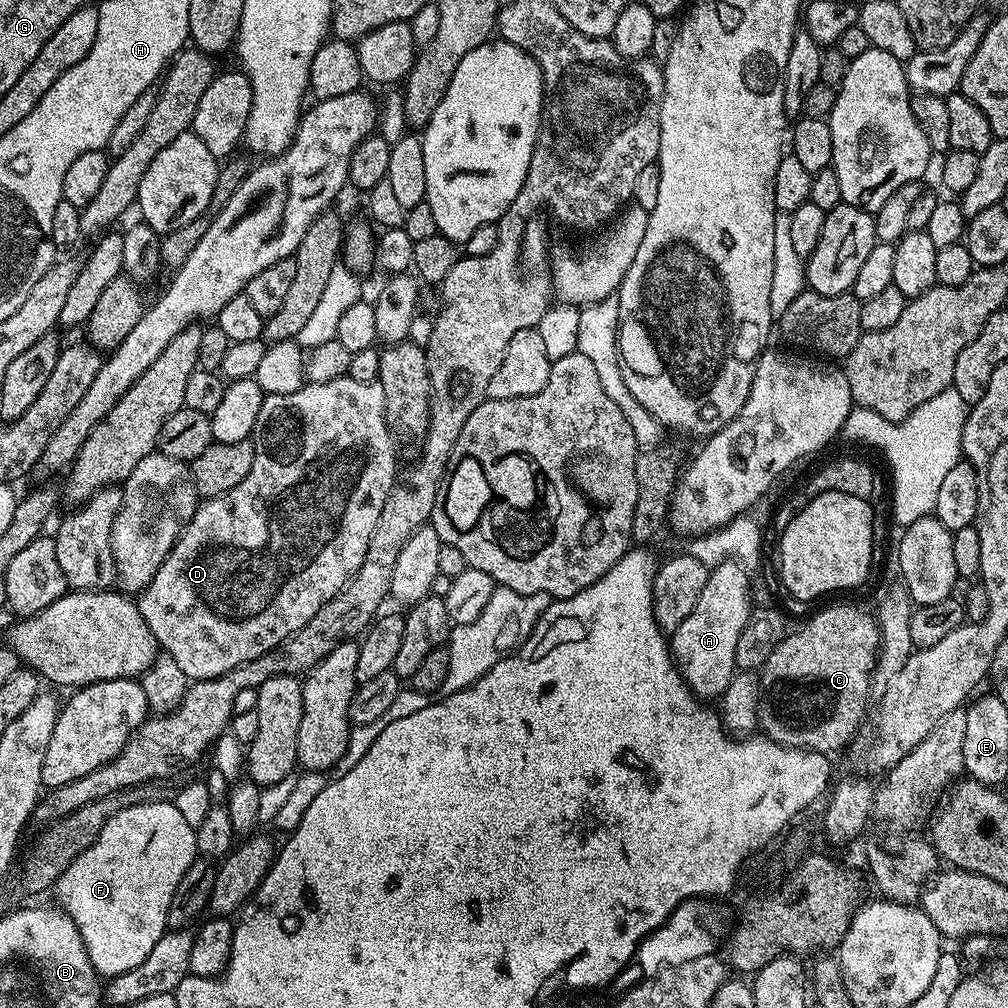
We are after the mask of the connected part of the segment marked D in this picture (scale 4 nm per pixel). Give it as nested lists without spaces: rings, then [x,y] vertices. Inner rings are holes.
[[[346,375],[334,378],[334,382],[305,383],[294,393],[265,395],[250,439],[254,446],[254,466],[250,466],[250,474],[246,474],[246,478],[242,478],[234,490],[205,499],[197,507],[196,513],[174,542],[170,554],[166,554],[162,566],[158,566],[158,574],[154,574],[154,578],[138,596],[140,613],[146,626],[150,626],[150,634],[154,634],[157,645],[168,652],[174,662],[178,662],[182,674],[186,674],[192,682],[218,678],[246,662],[254,662],[254,658],[262,658],[262,654],[274,651],[280,643],[302,630],[302,626],[306,626],[306,622],[310,622],[310,618],[314,618],[314,614],[318,614],[326,602],[334,599],[358,574],[366,558],[370,538],[374,538],[378,514],[382,514],[382,506],[386,506],[386,498],[398,479],[398,444],[386,422],[386,402],[379,382],[354,382],[354,378]]]

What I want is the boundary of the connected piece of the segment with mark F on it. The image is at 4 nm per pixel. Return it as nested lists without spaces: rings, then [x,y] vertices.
[[[163,800],[162,802],[135,804],[129,808],[118,810],[118,814],[114,814],[114,818],[110,818],[110,822],[106,822],[106,827],[102,829],[102,834],[94,842],[94,846],[90,846],[82,854],[78,854],[78,858],[74,858],[74,862],[70,862],[68,869],[56,880],[54,893],[56,892],[57,898],[60,899],[57,900],[59,907],[64,909],[64,913],[74,922],[74,926],[78,926],[86,950],[90,954],[90,962],[101,977],[111,978],[118,974],[126,974],[126,970],[134,970],[134,966],[138,966],[138,962],[146,962],[146,954],[150,954],[150,950],[154,950],[158,938],[162,938],[164,933],[169,931],[170,902],[176,897],[178,882],[182,882],[182,876],[186,874],[186,870],[190,870],[190,866],[197,858],[195,827],[182,818],[182,813],[176,808],[175,803]]]

